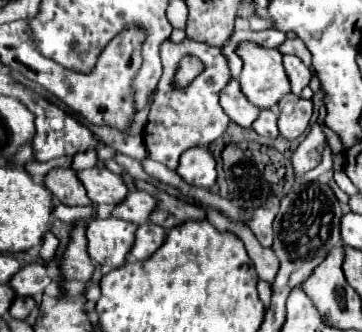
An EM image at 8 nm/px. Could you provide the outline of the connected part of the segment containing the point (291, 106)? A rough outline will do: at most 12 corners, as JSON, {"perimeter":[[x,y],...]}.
{"perimeter":[[288,93],[278,103],[278,131],[298,139],[312,101]]}

